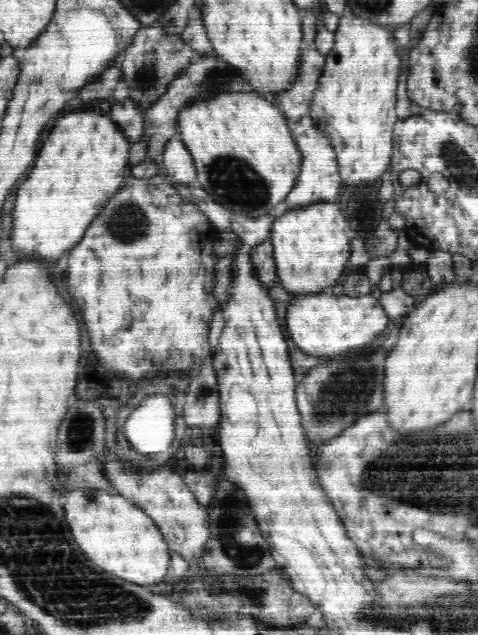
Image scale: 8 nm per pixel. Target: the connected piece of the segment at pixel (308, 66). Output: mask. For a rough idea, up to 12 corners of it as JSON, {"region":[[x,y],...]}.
{"region":[[308,48],[298,79],[283,94],[267,95],[290,124],[311,109],[327,54]]}

